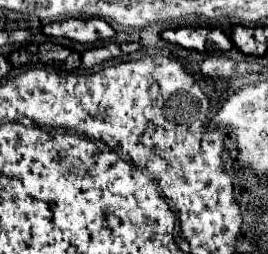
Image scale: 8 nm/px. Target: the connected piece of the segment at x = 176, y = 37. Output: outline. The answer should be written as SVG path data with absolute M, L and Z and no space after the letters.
M184 27L184 29L174 29L174 31L166 31L164 39L170 43L176 43L184 49L194 49L204 53L208 49L208 29L192 29L192 27Z

